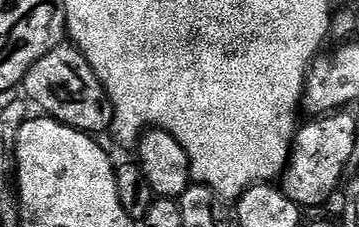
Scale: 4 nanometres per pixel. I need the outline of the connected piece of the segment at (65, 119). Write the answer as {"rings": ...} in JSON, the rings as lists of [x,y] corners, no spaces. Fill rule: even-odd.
{"rings":[[[63,41],[52,53],[44,53],[32,69],[28,69],[26,78],[20,84],[21,90],[26,90],[25,98],[31,104],[39,107],[39,112],[45,113],[49,118],[59,123],[74,127],[77,131],[85,131],[95,137],[109,132],[114,120],[112,101],[92,65],[84,57],[84,53],[73,43]]]}

